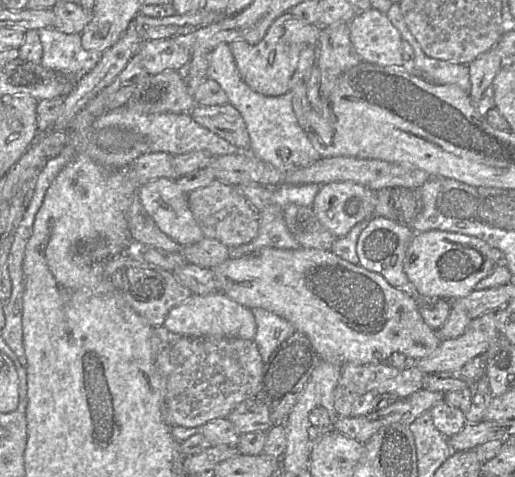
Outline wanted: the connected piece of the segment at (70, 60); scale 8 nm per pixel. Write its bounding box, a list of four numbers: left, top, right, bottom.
[37,28,102,84]

